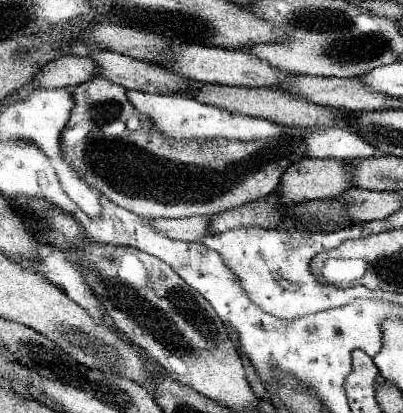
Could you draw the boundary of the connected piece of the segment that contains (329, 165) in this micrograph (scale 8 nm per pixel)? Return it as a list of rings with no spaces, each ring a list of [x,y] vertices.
[[[302,158],[300,162],[294,162],[290,170],[282,176],[282,182],[278,186],[278,194],[284,204],[296,204],[304,200],[324,200],[324,198],[338,198],[346,190],[352,188],[352,168],[348,160],[340,158]]]

